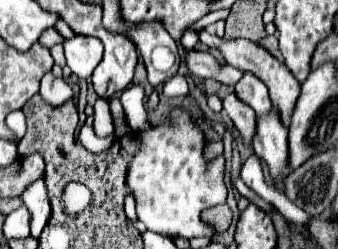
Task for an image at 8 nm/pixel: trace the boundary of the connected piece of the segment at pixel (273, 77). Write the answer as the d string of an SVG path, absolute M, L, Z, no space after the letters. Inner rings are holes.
M199 31L199 43L207 45L207 47L217 47L217 49L221 49L221 53L223 53L223 57L225 57L227 63L231 63L233 67L237 67L237 69L241 69L241 71L249 71L249 73L253 73L255 77L259 77L259 79L267 85L267 89L269 89L269 99L271 99L271 103L277 107L277 113L281 115L281 123L283 123L285 127L289 127L291 113L293 113L293 109L295 109L295 103L297 103L297 97L299 97L299 91L301 91L301 85L297 83L297 79L293 79L293 75L289 75L289 69L287 69L281 61L277 61L277 59L275 59L271 53L267 53L261 45L251 43L251 41L247 41L247 39L223 41L223 39L215 37L215 35L209 35L207 31Z

